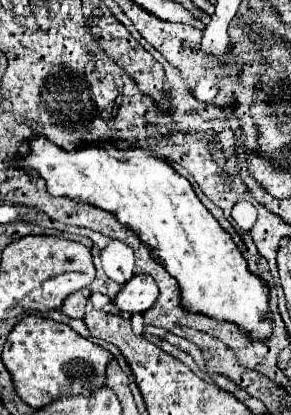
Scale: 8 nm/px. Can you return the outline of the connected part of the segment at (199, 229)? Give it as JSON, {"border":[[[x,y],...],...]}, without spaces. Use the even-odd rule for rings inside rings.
{"border":[[[36,138],[36,140],[32,140],[30,142],[30,150],[28,150],[28,154],[24,154],[22,156],[22,160],[20,160],[20,166],[24,168],[24,170],[28,170],[28,172],[36,172],[38,176],[42,176],[44,180],[46,180],[46,186],[48,186],[48,192],[52,194],[52,196],[68,196],[68,198],[74,198],[74,200],[80,200],[80,202],[86,202],[86,204],[92,204],[92,206],[98,206],[98,208],[104,208],[104,210],[108,210],[108,212],[112,212],[112,214],[116,214],[116,218],[122,222],[122,224],[126,224],[128,228],[132,228],[134,232],[138,232],[138,236],[140,236],[140,240],[152,250],[152,254],[154,254],[154,258],[178,280],[178,286],[180,286],[180,298],[182,298],[182,306],[188,310],[188,312],[200,312],[200,314],[206,314],[206,316],[210,316],[210,318],[218,318],[218,320],[226,320],[226,322],[234,322],[234,324],[238,324],[242,330],[246,330],[248,334],[252,334],[254,338],[266,338],[266,336],[270,336],[270,332],[272,332],[272,318],[268,318],[266,314],[270,314],[270,308],[268,308],[268,288],[264,286],[264,282],[262,282],[262,278],[258,278],[258,276],[254,276],[250,270],[248,270],[248,266],[246,266],[246,260],[242,258],[242,254],[240,254],[240,250],[236,248],[236,244],[232,242],[232,238],[230,238],[230,234],[228,232],[224,232],[222,228],[220,228],[220,224],[218,224],[218,220],[206,210],[206,206],[196,198],[196,194],[194,194],[194,190],[192,190],[192,184],[184,178],[184,176],[180,176],[166,160],[160,160],[160,158],[156,158],[152,152],[144,152],[144,150],[136,150],[136,148],[130,148],[130,150],[116,150],[114,146],[110,146],[110,144],[100,144],[100,146],[80,146],[80,148],[74,148],[74,150],[62,150],[62,148],[58,148],[56,144],[52,144],[50,140],[46,140],[46,138]]]}

